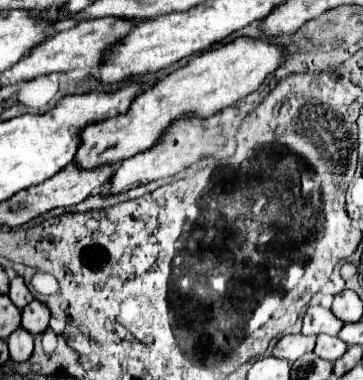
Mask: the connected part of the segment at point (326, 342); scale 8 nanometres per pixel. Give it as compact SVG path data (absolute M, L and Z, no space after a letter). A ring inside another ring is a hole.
M329 335L317 337L317 345L315 345L317 357L327 361L337 361L345 351L347 351L347 345L339 337L329 337Z

